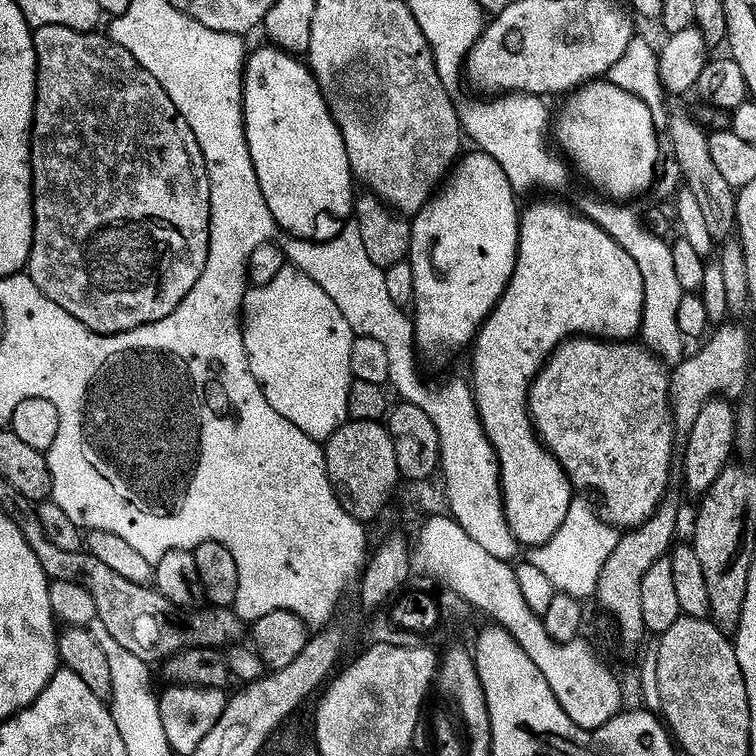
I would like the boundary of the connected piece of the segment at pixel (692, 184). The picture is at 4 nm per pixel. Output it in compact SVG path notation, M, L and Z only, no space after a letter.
M672 108L667 113L667 126L668 140L672 143L670 153L681 168L681 181L694 192L713 241L723 242L729 239L736 224L736 192L730 182L726 182L726 178L722 178L722 173L714 167L714 161L710 158L710 142L706 128L684 108Z

